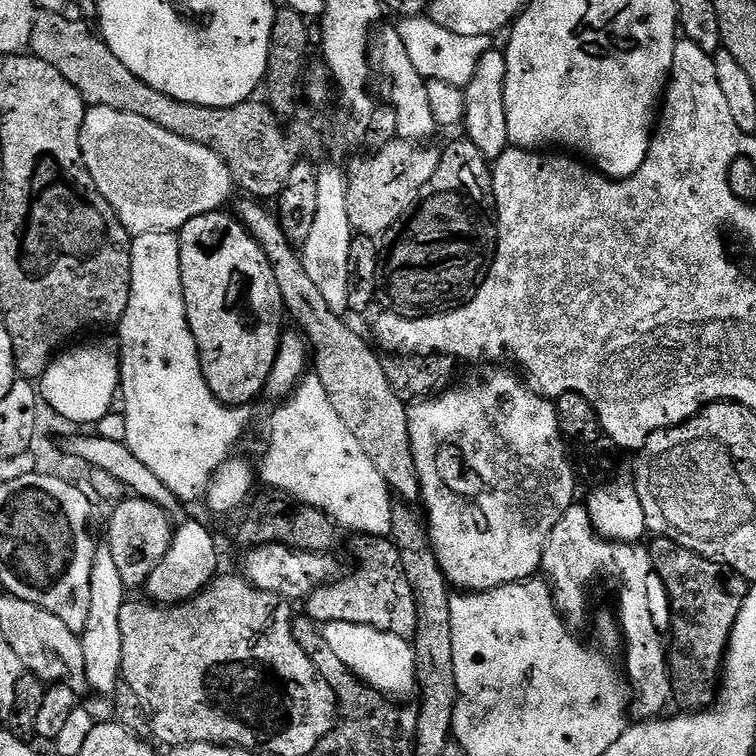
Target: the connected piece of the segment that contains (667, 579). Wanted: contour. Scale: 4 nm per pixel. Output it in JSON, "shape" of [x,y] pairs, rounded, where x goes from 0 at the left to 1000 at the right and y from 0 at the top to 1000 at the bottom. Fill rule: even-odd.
{"shape":[[[868,714],[856,721],[862,749],[878,771],[884,804],[888,813],[894,813],[886,820],[886,852],[894,856],[886,862],[889,918],[896,927],[937,934],[943,930],[944,906],[955,889],[963,845],[992,772],[958,746],[935,741],[889,714]]]}

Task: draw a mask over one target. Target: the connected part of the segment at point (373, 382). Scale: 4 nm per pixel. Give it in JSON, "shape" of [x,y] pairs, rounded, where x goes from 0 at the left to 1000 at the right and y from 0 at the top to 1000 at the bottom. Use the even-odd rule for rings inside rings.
{"shape":[[[323,262],[310,283],[343,323],[358,351],[362,368],[368,373],[368,384],[376,396],[376,411],[397,427],[396,438],[410,456],[415,496],[426,505],[426,511],[431,511],[431,526],[437,526],[437,537],[447,542],[447,553],[452,553],[463,574],[474,579],[474,590],[484,595],[484,606],[495,611],[500,627],[505,627],[520,652],[534,664],[554,663],[556,628],[550,626],[542,585],[541,536],[529,529],[521,516],[516,516],[508,476],[497,472],[499,462],[491,454],[487,456],[455,425],[456,419],[451,414],[439,413],[437,405],[431,405],[426,384],[421,384],[421,378],[410,373],[410,362],[405,362],[402,345],[378,315],[369,290],[356,276],[353,279],[341,270],[345,269]]]}

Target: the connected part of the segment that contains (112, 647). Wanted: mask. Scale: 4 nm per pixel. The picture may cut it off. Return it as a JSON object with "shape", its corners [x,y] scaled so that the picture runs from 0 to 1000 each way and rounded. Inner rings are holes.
{"shape":[[[140,722],[128,724],[124,733],[124,754],[119,754],[119,817],[114,817],[114,828],[106,841],[106,853],[108,854],[108,870],[111,872],[111,898],[118,911],[123,910],[132,921],[142,921],[148,923],[153,919],[153,911],[161,905],[161,896],[159,892],[159,882],[161,881],[161,802],[167,798],[167,779],[161,770],[160,762],[156,761],[156,747],[151,743],[151,733],[146,733],[146,728]]]}

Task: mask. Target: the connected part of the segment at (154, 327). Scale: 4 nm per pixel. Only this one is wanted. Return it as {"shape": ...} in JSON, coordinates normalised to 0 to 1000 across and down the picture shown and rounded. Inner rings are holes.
{"shape":[[[210,307],[209,310],[188,310],[175,317],[175,361],[172,362],[172,399],[167,405],[167,415],[160,421],[156,430],[159,438],[159,516],[157,522],[164,529],[161,546],[167,558],[167,579],[164,585],[189,615],[194,618],[221,644],[231,651],[239,664],[259,661],[271,655],[283,632],[287,622],[304,607],[307,598],[312,593],[312,586],[323,577],[323,570],[328,566],[328,554],[333,550],[333,540],[324,537],[320,540],[303,540],[294,533],[272,511],[272,500],[267,495],[265,483],[265,464],[259,456],[257,442],[249,430],[249,417],[246,415],[246,399],[243,398],[243,385],[241,384],[241,352],[238,351],[238,315],[231,307]]]}

